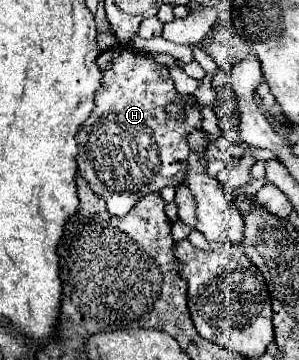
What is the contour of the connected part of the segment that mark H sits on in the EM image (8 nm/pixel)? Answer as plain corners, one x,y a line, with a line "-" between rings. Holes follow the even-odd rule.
116,45
96,59
102,71
102,87
96,93
96,109
78,129
76,139
80,153
76,157
78,173
88,181
92,191
106,201
106,209
112,215
126,215
136,201
144,195
160,191
170,185
176,187
186,177
186,163
190,155
190,147
186,143
186,135
194,129
200,129
200,108
193,95
182,96
176,93
174,81
164,65
158,65
152,57
142,57
138,51
130,47
-
170,103
184,105
184,115
180,119
166,113

